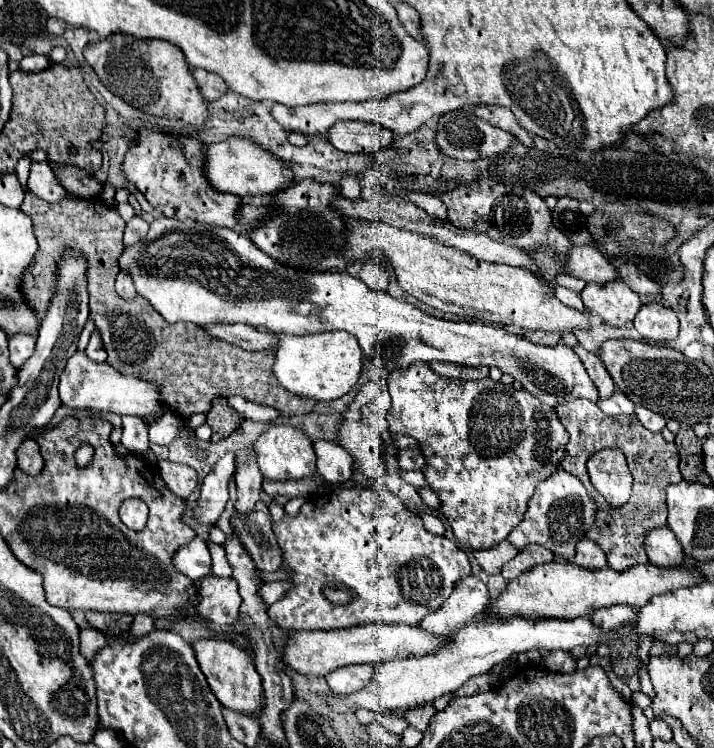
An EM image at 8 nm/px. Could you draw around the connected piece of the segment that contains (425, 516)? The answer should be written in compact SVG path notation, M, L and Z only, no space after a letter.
M418 512L418 516L422 518L424 528L426 528L428 532L438 534L438 536L442 536L442 534L444 534L444 524L440 522L440 518L438 518L438 516L432 516L432 514L428 514L428 512Z

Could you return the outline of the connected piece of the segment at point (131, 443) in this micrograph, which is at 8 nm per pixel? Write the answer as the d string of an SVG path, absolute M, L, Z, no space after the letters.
M138 416L122 418L122 444L132 454L144 454L148 450L148 426Z

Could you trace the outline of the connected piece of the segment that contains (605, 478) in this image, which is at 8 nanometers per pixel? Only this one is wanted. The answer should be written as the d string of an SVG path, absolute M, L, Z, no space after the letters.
M604 448L588 458L588 476L592 486L604 496L612 508L628 502L632 492L632 476L622 450Z

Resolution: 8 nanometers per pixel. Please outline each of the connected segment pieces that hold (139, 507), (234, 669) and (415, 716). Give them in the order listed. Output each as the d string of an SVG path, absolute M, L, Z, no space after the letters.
M128 498L122 502L120 508L120 520L132 528L132 530L142 530L144 528L144 520L148 518L148 506L138 500L138 498Z
M198 638L192 642L192 648L200 670L222 706L246 714L262 710L262 678L254 668L252 656L248 656L244 648L228 638Z
M428 704L428 706L418 706L418 708L412 708L412 710L406 710L404 718L416 730L426 732L426 728L428 728L428 724L430 724L434 714L436 714L436 708L432 704Z

